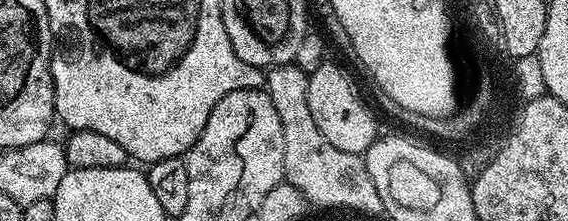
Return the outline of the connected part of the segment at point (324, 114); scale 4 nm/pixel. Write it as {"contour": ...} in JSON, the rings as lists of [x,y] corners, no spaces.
{"contour":[[[325,61],[321,69],[317,69],[317,73],[307,76],[309,110],[313,113],[313,121],[317,121],[317,129],[321,129],[325,141],[329,141],[329,145],[336,149],[341,149],[341,153],[366,156],[380,134],[379,127],[375,124],[375,115],[367,108],[366,101],[359,96],[350,73],[331,62]]]}

